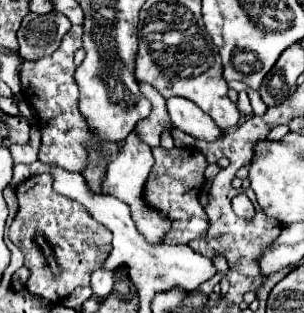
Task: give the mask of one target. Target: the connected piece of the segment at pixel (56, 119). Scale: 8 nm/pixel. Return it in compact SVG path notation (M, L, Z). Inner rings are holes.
M72 26L66 32L66 38L62 38L62 44L54 54L42 60L24 60L18 68L18 74L20 74L20 82L24 90L22 98L32 100L32 108L40 114L40 120L42 120L40 162L56 164L56 166L62 166L64 170L74 170L82 174L82 170L88 164L88 150L84 148L84 142L92 140L92 144L104 146L108 162L112 162L118 156L122 142L104 142L102 138L98 138L98 134L90 130L90 126L86 124L86 118L78 110L80 92L74 78L76 66L72 62L74 52L78 48L82 48L82 26Z

